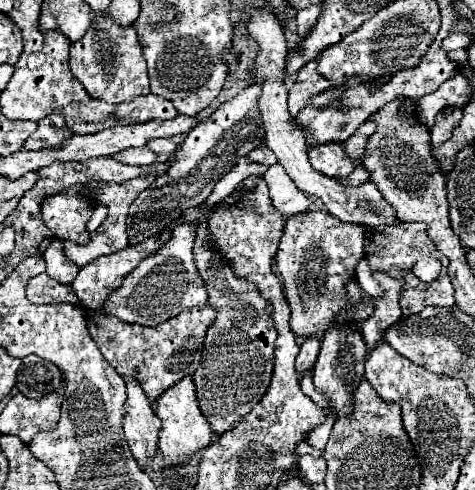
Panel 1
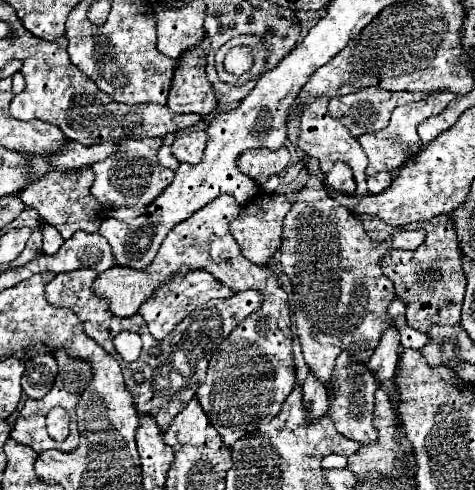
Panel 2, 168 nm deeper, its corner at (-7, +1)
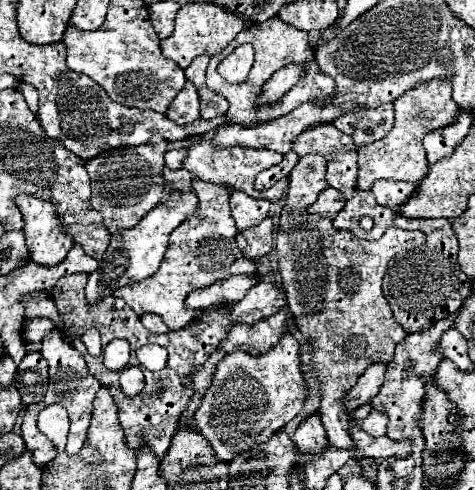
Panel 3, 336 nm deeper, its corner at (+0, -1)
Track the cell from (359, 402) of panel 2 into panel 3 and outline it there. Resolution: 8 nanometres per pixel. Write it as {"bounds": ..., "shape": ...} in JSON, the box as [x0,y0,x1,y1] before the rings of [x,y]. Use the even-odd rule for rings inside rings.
{"bounds":[351,422,413,460],"shape":[[[351,422],[351,434],[353,434],[353,442],[357,442],[357,450],[367,458],[375,458],[375,460],[407,458],[413,452],[413,444],[409,440],[393,442],[389,436],[373,438],[363,430],[357,430],[355,422]]]}

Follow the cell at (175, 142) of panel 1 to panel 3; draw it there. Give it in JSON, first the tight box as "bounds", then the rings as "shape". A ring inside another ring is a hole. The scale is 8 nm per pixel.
{"bounds":[185,140,289,202],"shape":[[[203,140],[203,142],[195,142],[191,148],[189,148],[189,158],[185,160],[185,168],[193,174],[197,174],[203,182],[213,182],[213,184],[223,184],[223,186],[229,186],[233,190],[241,190],[245,192],[247,196],[251,198],[265,198],[269,202],[277,202],[281,198],[287,196],[287,188],[289,188],[289,180],[281,180],[277,182],[271,190],[265,190],[265,192],[257,192],[253,182],[255,182],[255,176],[275,164],[279,164],[283,160],[283,156],[279,152],[273,152],[273,150],[253,150],[253,148],[231,148],[231,150],[217,150],[209,140]]]}

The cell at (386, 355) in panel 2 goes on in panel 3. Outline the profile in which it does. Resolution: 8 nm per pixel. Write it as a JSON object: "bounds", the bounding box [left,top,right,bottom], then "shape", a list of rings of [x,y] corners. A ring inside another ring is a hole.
{"bounds":[343,364,385,412],"shape":[[[377,364],[377,366],[369,366],[369,370],[365,370],[365,374],[361,374],[361,378],[357,380],[355,388],[351,388],[345,398],[343,398],[343,406],[347,412],[357,410],[359,406],[371,402],[371,398],[377,396],[381,384],[383,384],[383,374],[385,374],[385,364]]]}

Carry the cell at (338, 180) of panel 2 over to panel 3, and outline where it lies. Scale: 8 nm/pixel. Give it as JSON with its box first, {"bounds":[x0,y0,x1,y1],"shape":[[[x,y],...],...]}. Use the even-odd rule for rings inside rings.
{"bounds":[307,188,345,218],"shape":[[[327,188],[319,194],[317,202],[313,206],[307,208],[309,214],[321,214],[321,216],[327,216],[327,218],[335,218],[337,212],[341,212],[341,208],[345,206],[345,198],[339,190],[335,188]]]}

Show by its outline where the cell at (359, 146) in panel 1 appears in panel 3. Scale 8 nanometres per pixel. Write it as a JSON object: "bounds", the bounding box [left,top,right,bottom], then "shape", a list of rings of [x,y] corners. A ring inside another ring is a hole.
{"bounds":[357,80,459,190],"shape":[[[431,80],[415,86],[413,90],[405,92],[401,98],[395,102],[395,126],[387,134],[385,140],[363,146],[357,150],[357,186],[361,190],[371,190],[373,184],[381,178],[389,180],[405,180],[405,182],[419,182],[427,176],[429,164],[425,158],[425,148],[423,148],[423,138],[429,132],[435,132],[439,128],[451,126],[457,122],[459,106],[451,98],[453,86],[449,80]]]}

